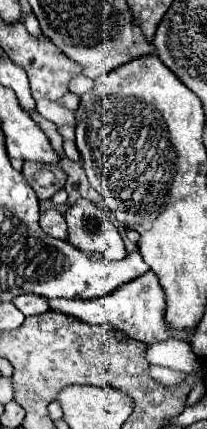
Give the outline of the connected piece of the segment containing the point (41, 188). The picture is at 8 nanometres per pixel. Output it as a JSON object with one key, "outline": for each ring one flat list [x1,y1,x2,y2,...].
{"outline":[[24,163,22,175,30,183,30,187,36,191,40,201,42,199,50,199,66,183,66,173,60,169,60,165]]}

